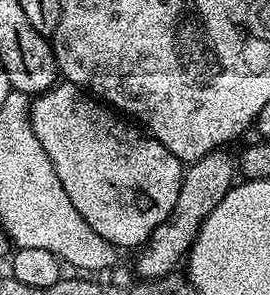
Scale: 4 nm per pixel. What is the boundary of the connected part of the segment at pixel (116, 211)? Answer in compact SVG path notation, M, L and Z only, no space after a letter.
M57 81L46 92L35 95L31 99L29 116L34 135L38 136L39 143L49 154L62 188L90 228L116 248L143 246L154 228L170 216L178 200L185 171L180 161L158 139L117 116L107 105L89 96L73 82Z

